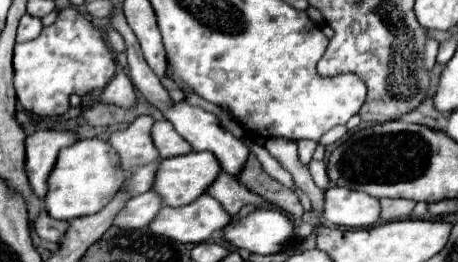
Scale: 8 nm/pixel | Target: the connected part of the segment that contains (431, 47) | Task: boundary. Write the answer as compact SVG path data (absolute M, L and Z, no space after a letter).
M428 40L424 46L424 70L432 72L432 66L436 64L436 52L438 52L438 42Z

